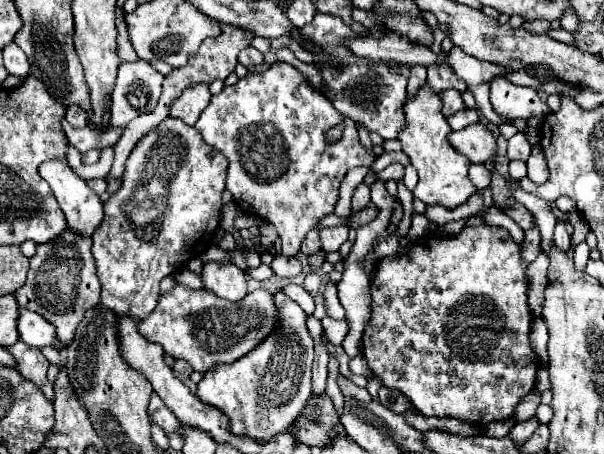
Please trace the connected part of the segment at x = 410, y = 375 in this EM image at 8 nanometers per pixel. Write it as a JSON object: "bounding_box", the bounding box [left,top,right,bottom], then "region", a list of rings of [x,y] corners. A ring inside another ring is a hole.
{"bounding_box":[363,226,539,424],"region":[[[467,226],[457,236],[439,236],[439,234],[423,236],[417,242],[413,242],[407,256],[385,258],[377,266],[375,276],[371,280],[373,312],[371,312],[371,318],[363,332],[363,356],[369,364],[369,368],[373,370],[373,374],[377,378],[381,378],[383,386],[403,392],[409,398],[411,406],[423,416],[439,416],[439,418],[449,416],[449,418],[457,418],[457,420],[471,422],[471,424],[489,424],[489,422],[511,418],[515,412],[515,406],[521,402],[521,398],[533,390],[535,374],[539,368],[539,360],[529,344],[531,310],[527,306],[529,282],[527,282],[525,268],[527,268],[527,264],[521,260],[519,244],[513,242],[511,234],[505,228],[497,228],[497,226]]]}

